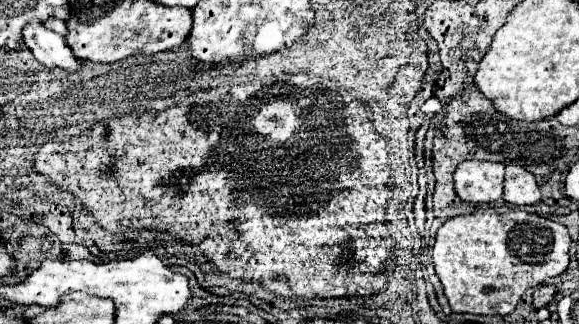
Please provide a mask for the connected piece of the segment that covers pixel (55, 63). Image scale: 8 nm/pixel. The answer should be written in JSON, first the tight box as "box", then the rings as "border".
{"box":[24,22,84,74],"border":[[[30,22],[24,28],[24,42],[34,58],[50,70],[64,70],[72,74],[84,66],[84,60],[78,60],[74,52],[70,52],[70,46],[60,34],[46,30],[38,22]]]}

